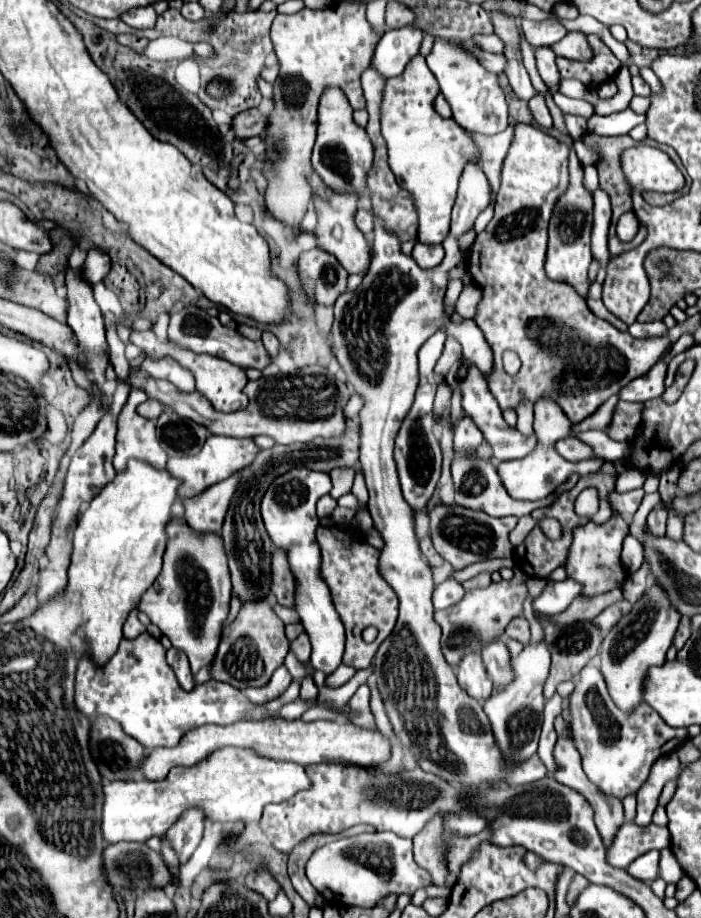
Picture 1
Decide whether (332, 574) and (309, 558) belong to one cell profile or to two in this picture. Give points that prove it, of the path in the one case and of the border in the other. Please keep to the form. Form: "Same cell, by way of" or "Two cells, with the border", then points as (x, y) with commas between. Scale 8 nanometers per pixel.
Two cells, with the border (320, 525), (316, 531), (316, 539), (321, 551), (320, 573), (323, 582), (329, 587), (332, 603), (345, 629), (346, 644), (344, 653)

